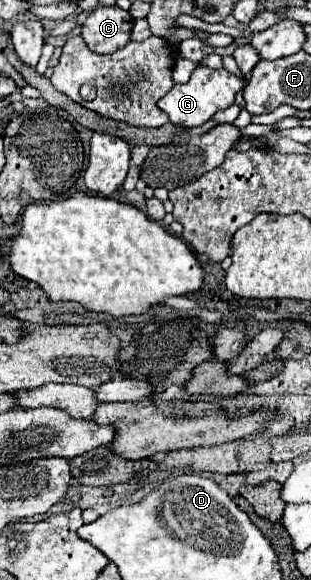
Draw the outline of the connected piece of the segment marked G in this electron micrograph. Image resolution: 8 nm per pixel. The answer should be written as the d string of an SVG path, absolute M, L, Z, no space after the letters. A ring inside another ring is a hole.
M197 66L187 84L175 84L161 100L159 108L169 116L169 122L181 128L193 128L205 124L215 112L229 108L235 102L235 94L245 86L243 78L229 74L227 70L209 70L207 66Z

